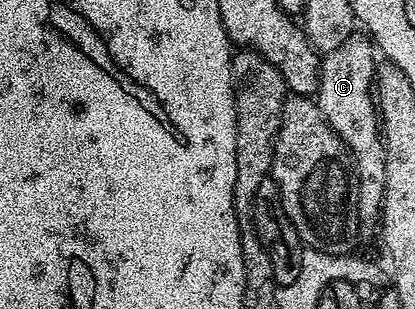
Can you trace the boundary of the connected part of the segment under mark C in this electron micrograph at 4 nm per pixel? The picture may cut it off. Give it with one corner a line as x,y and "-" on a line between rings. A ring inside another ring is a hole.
356,32
333,52
322,55
319,64
319,92
317,101
329,128
351,151
353,165
359,179
359,221
364,227
380,221
385,196
385,148
377,102
373,97
373,83
377,78
377,47
370,37

